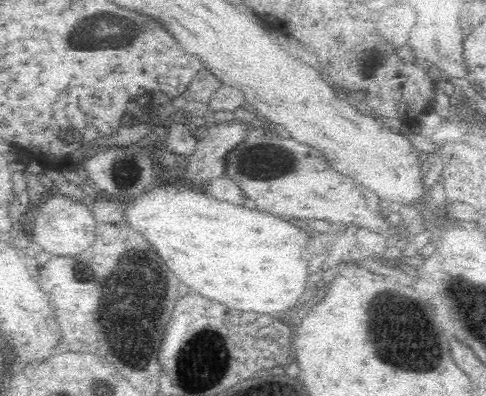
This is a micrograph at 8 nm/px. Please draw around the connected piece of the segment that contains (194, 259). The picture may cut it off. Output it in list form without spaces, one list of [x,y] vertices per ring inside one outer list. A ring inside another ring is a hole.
[[[168,166],[156,175],[146,191],[136,197],[122,199],[122,203],[126,201],[125,208],[122,208],[122,221],[154,246],[180,282],[198,294],[206,292],[206,298],[210,300],[218,300],[234,310],[260,312],[260,316],[265,317],[270,312],[284,312],[294,306],[300,296],[306,296],[302,298],[302,304],[306,304],[316,290],[321,267],[315,262],[315,256],[308,252],[309,232],[303,227],[296,228],[290,222],[262,214],[260,210],[220,202],[202,188],[186,185],[178,171]]]

